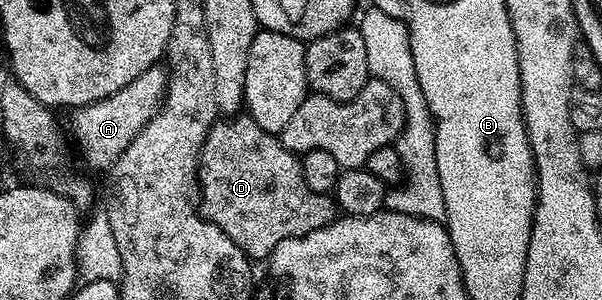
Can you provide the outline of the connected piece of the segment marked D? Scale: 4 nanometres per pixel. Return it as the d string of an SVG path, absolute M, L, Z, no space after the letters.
M239 112L233 116L226 116L221 120L215 121L213 128L208 132L198 157L198 188L200 191L200 213L202 217L207 222L216 224L216 228L220 228L224 232L224 236L228 236L228 240L232 240L232 244L236 244L236 248L244 251L247 258L251 260L257 260L257 258L262 258L262 260L269 259L271 252L276 248L276 244L280 244L280 240L299 238L308 232L316 232L320 228L329 225L336 217L335 199L330 194L312 192L312 188L308 188L307 182L304 181L301 157L288 148L284 148L279 135L270 134L264 128L260 128L260 124L256 124L256 120L252 120L249 114L245 112Z

